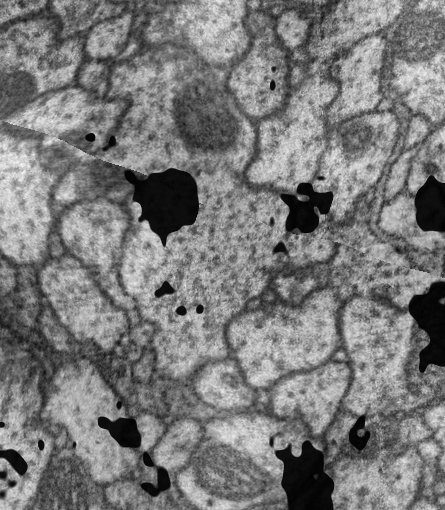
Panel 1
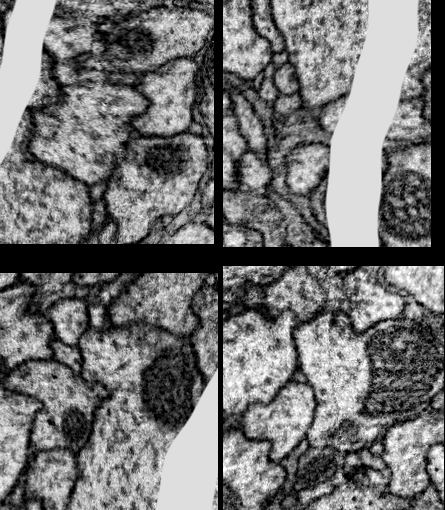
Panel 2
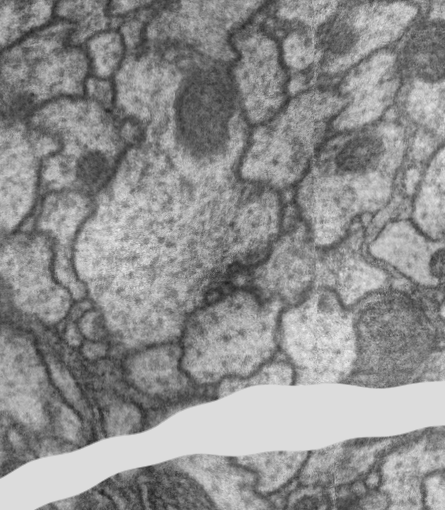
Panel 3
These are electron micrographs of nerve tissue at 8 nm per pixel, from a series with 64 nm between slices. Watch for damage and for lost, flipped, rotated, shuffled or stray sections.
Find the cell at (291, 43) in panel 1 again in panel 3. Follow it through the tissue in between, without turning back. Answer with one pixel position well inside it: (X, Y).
(304, 52)

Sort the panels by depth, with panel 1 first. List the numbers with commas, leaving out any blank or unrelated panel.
1, 2, 3

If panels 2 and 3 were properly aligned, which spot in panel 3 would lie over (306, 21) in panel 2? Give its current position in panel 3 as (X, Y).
(111, 275)

